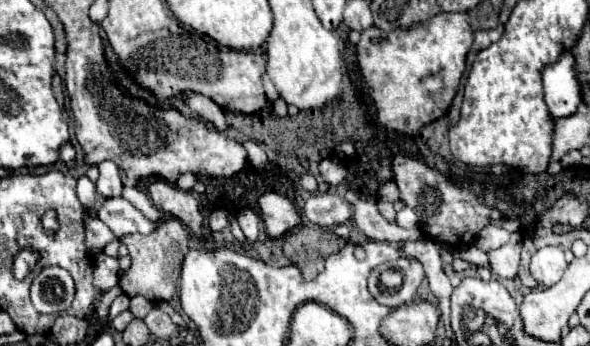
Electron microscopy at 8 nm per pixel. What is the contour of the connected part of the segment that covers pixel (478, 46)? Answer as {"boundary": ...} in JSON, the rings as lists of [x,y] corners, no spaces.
{"boundary":[[[477,31],[475,33],[475,41],[473,41],[473,47],[471,47],[471,53],[469,53],[469,63],[475,59],[475,55],[483,49],[487,49],[491,45],[489,41],[489,33],[487,31]]]}

